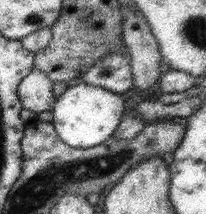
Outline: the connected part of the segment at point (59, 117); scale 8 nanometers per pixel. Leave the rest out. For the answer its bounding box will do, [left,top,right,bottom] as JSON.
[50,83,127,149]

